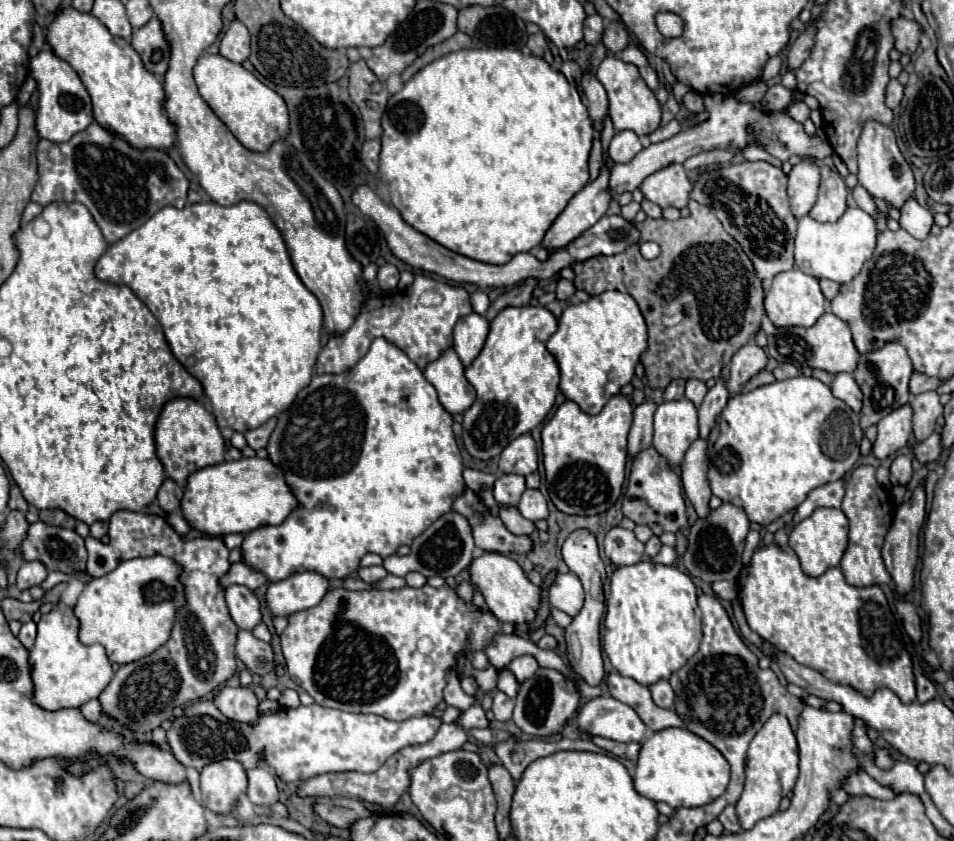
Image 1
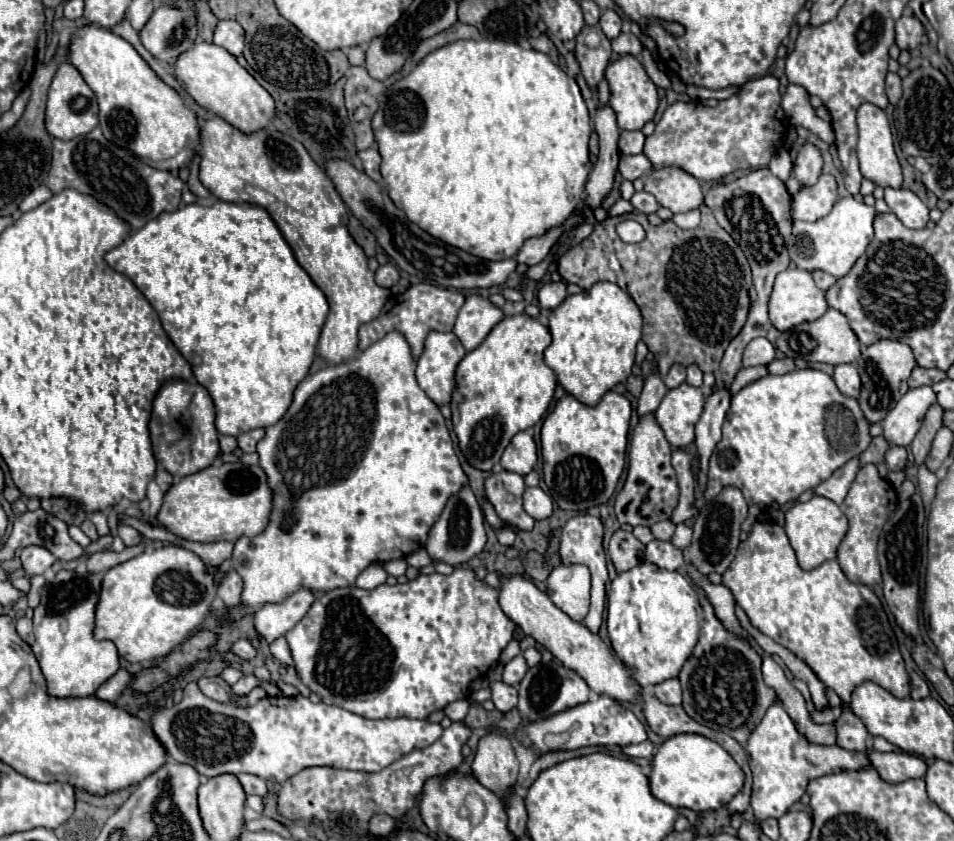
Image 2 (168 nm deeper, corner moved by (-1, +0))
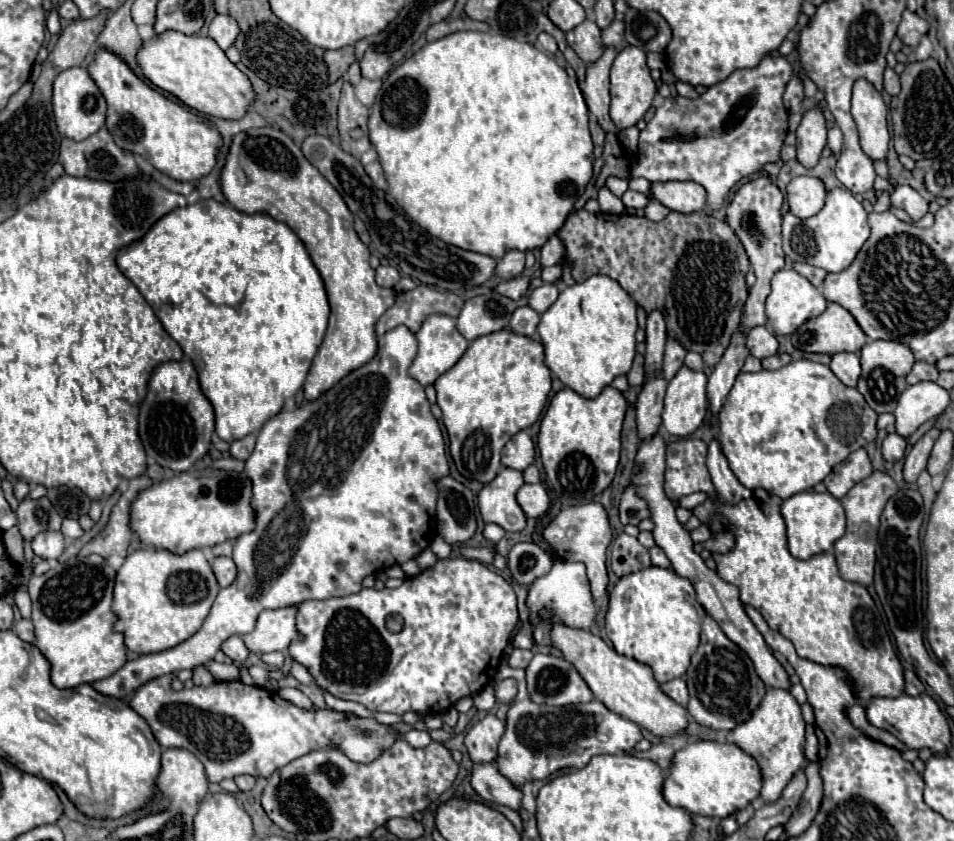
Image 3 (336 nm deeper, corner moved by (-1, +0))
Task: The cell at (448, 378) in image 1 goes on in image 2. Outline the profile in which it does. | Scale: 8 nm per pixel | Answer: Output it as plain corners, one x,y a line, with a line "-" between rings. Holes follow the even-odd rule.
430,332
418,360
416,380
438,406
450,404
454,394
454,370
466,356
464,346
452,332

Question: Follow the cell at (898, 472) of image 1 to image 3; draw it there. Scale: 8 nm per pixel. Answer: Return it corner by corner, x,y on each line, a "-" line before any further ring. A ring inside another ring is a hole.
890,432
882,442
882,454
886,462
898,462
904,458
906,452
906,438
896,432

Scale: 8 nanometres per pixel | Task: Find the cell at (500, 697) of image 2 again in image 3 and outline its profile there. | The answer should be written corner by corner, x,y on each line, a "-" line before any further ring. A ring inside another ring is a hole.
514,678
500,680
494,686
496,686
496,698
498,698
498,702
508,704
508,702
514,700
514,694
516,694
516,682
514,682

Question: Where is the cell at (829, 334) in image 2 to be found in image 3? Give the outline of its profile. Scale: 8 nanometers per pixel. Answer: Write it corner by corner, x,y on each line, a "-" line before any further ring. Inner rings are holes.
828,304
820,316
802,324
790,340
798,350
824,352
832,356
836,352
858,354
868,342
868,336
846,308
840,304

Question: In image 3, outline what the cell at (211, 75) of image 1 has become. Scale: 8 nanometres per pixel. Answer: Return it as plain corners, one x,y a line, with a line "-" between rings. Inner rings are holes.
176,30
154,34
136,52
136,62
142,74
160,90
174,94
186,106
216,118
238,120
254,102
250,80
226,58
224,50
212,40
202,36
188,36

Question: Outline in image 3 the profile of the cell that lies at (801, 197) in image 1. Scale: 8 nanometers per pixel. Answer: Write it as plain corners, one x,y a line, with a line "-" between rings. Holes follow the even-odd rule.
812,106
804,112
800,126
796,128
796,150
802,166
816,166
824,146
826,146
826,118
818,106

